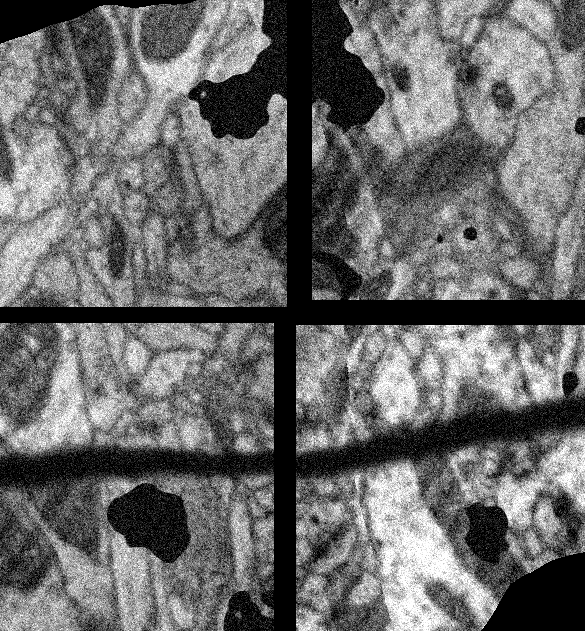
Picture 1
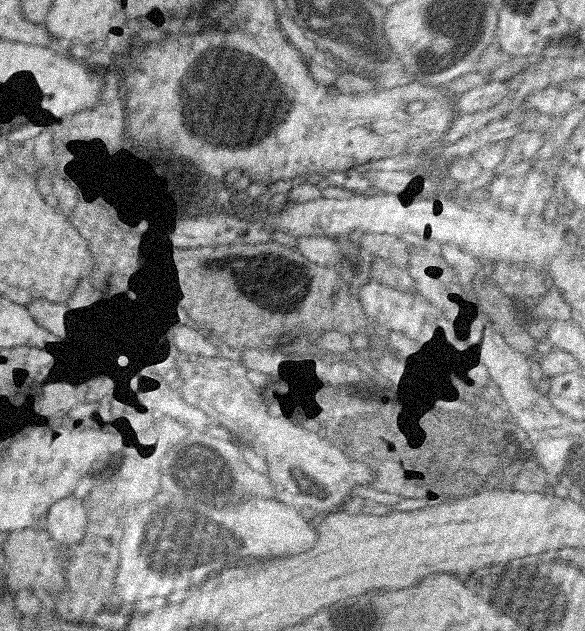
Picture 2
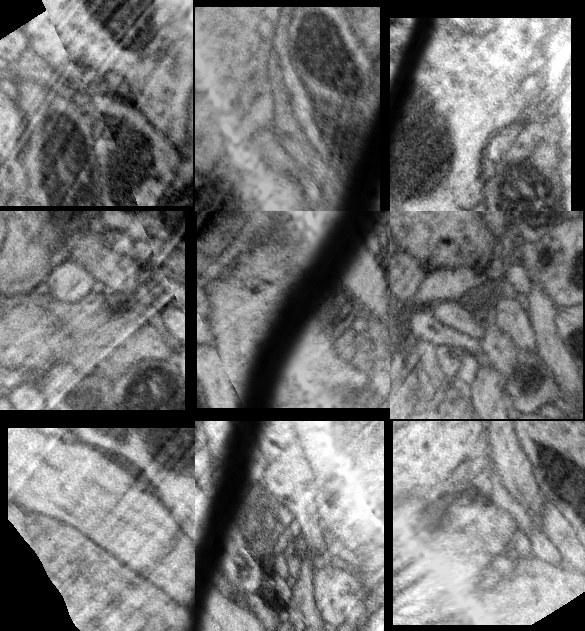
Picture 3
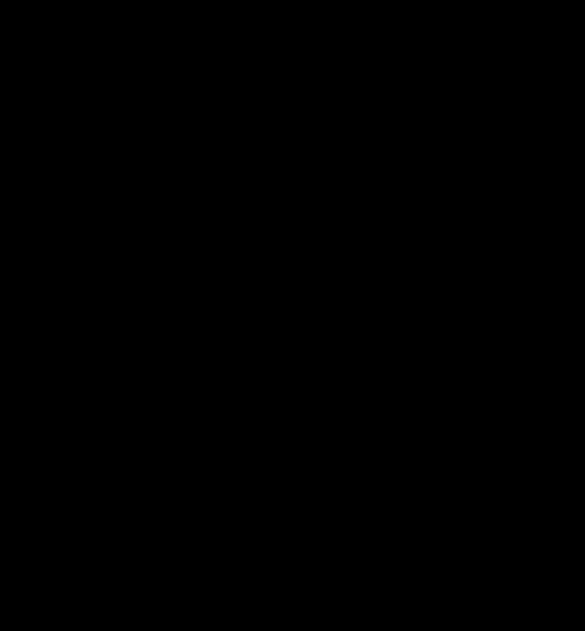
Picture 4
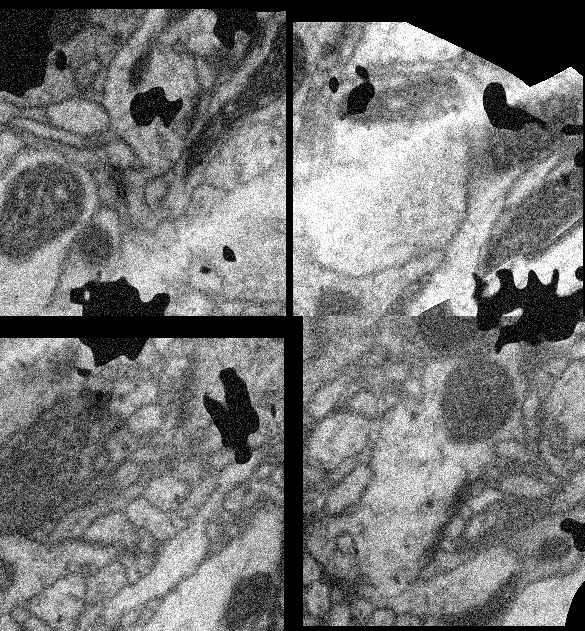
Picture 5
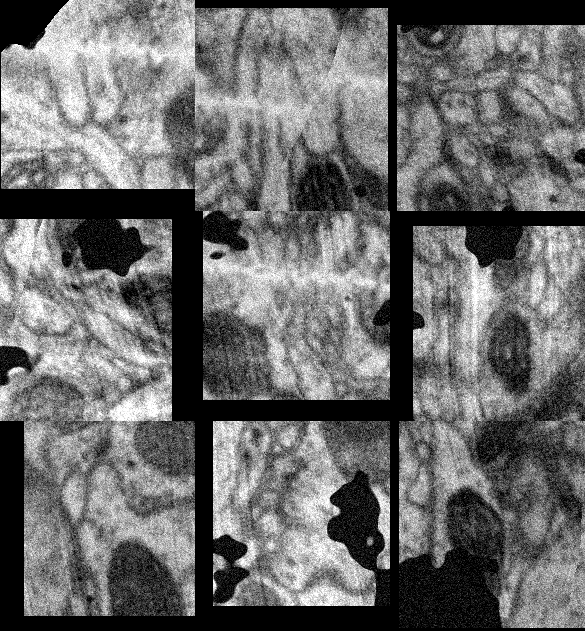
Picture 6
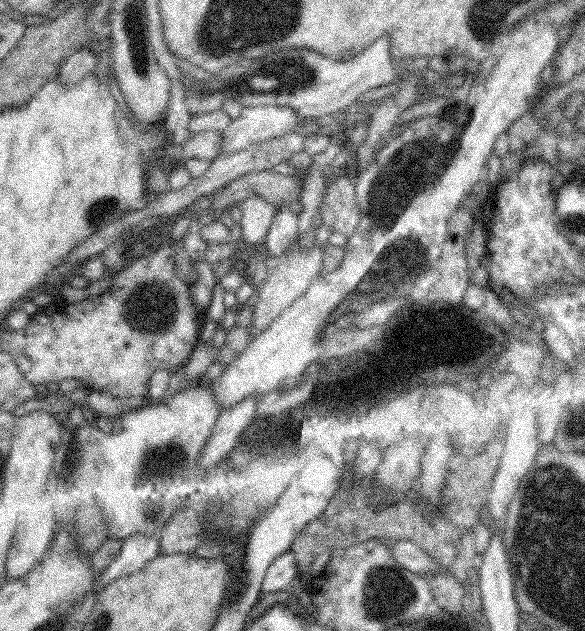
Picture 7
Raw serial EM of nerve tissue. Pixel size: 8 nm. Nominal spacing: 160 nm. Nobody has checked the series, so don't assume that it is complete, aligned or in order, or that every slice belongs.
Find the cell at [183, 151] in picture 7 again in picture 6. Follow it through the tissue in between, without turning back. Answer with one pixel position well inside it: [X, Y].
[459, 108]

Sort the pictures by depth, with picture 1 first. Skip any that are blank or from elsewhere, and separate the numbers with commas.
1, 5, 2, 3, 6, 7

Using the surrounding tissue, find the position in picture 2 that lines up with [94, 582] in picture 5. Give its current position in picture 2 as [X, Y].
[550, 372]

